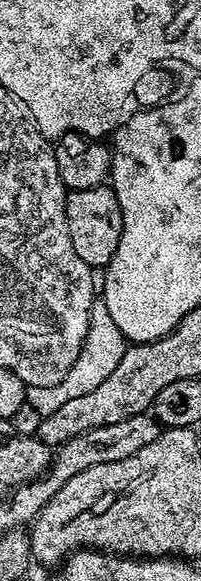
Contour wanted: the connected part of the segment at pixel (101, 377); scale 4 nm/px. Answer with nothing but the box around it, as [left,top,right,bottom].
[26,303,127,418]

